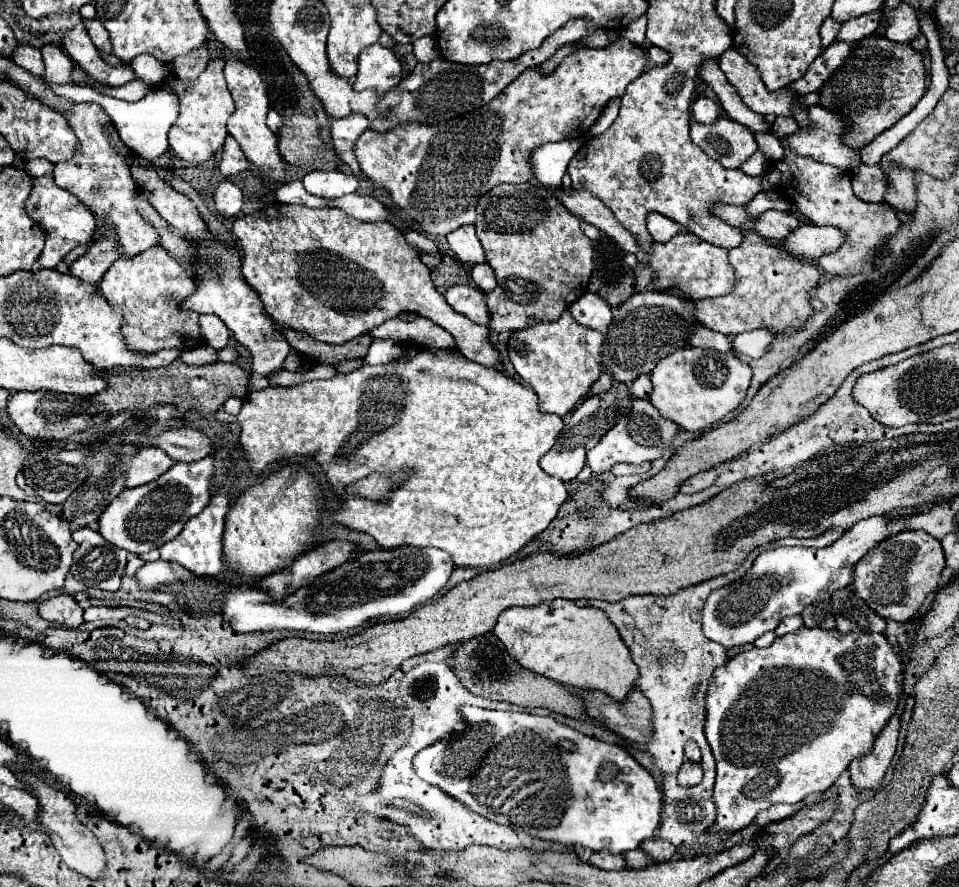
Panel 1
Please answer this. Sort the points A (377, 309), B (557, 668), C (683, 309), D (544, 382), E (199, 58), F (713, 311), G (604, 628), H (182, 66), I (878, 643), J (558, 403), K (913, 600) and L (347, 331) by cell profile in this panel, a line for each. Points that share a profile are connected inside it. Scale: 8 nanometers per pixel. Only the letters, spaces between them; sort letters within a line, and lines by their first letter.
A L
B G
C
D J
E H
F
I
K

